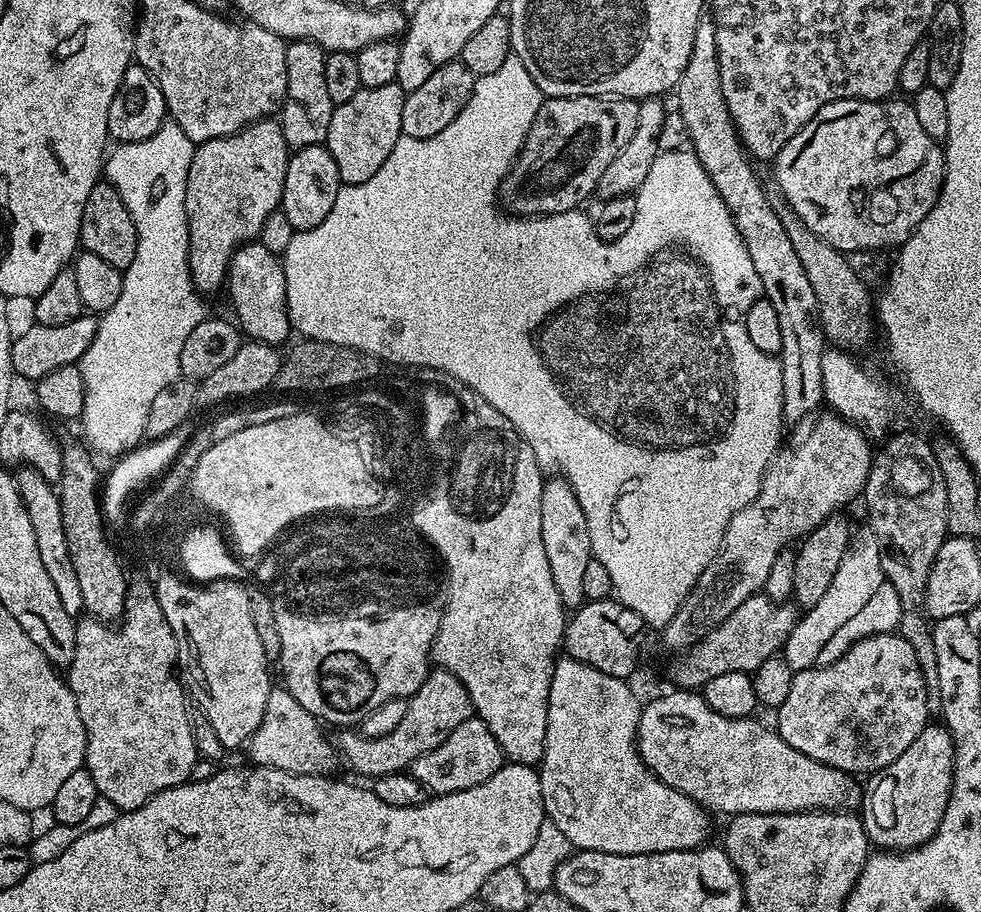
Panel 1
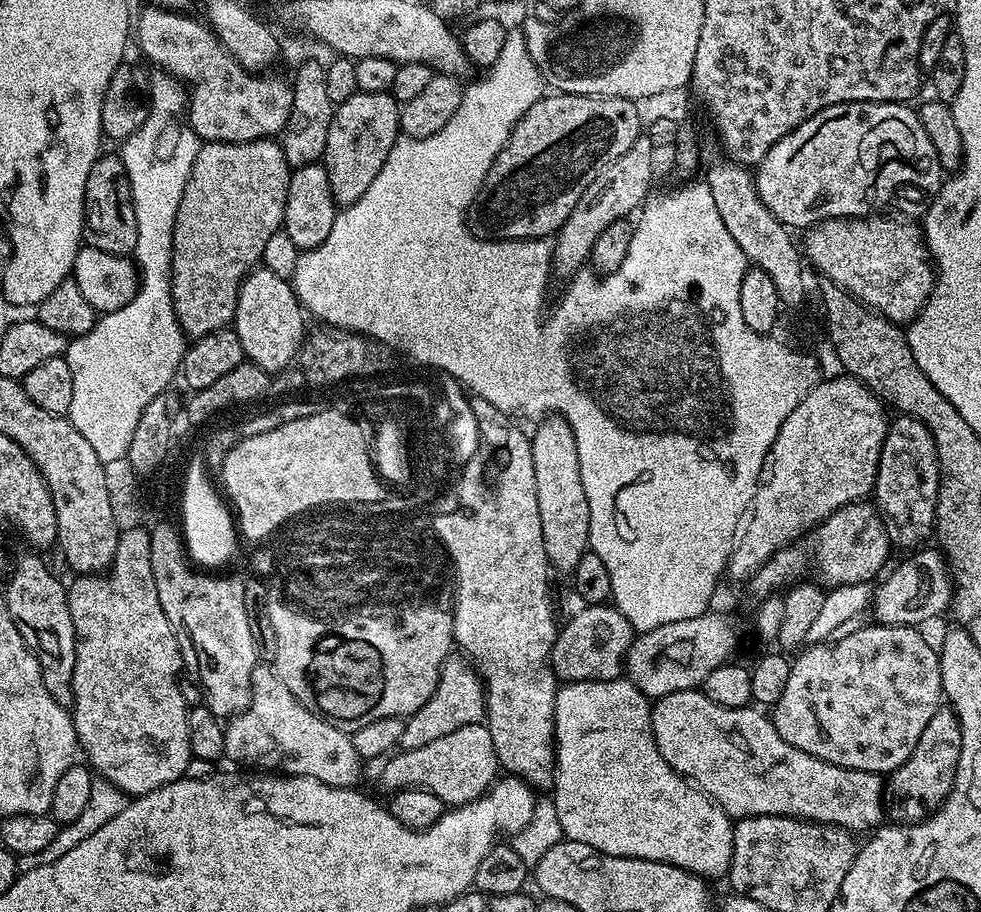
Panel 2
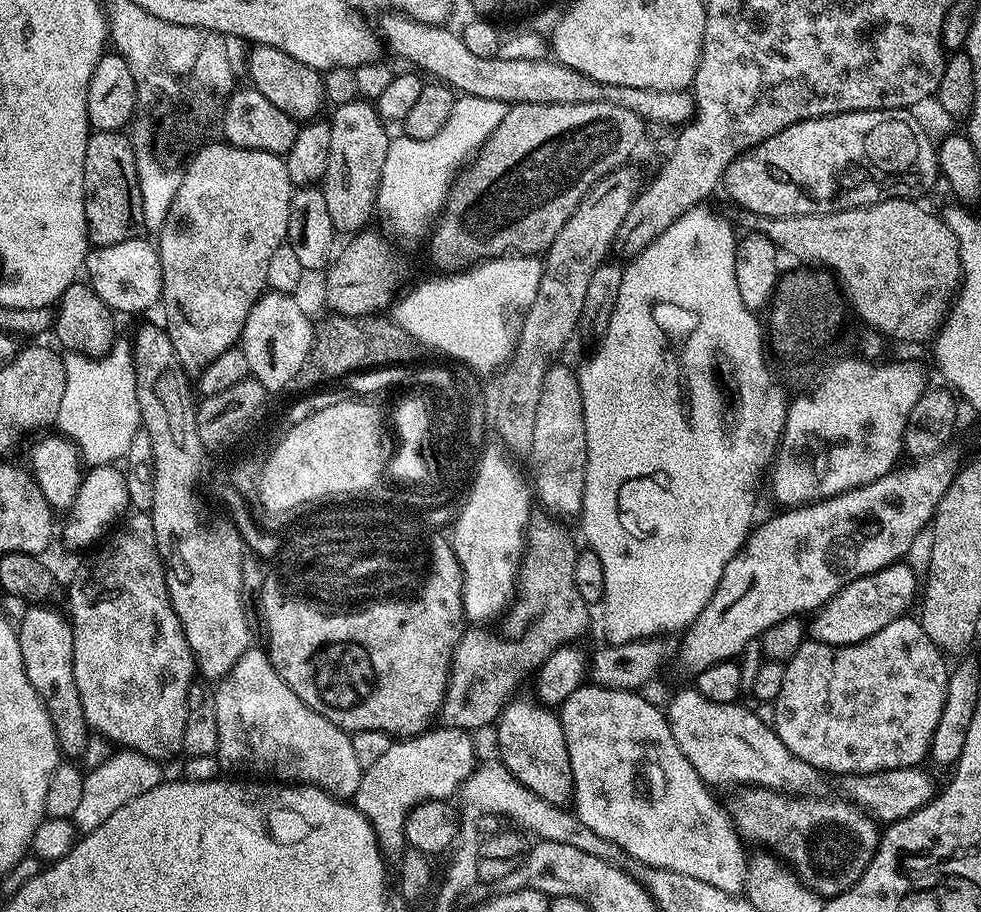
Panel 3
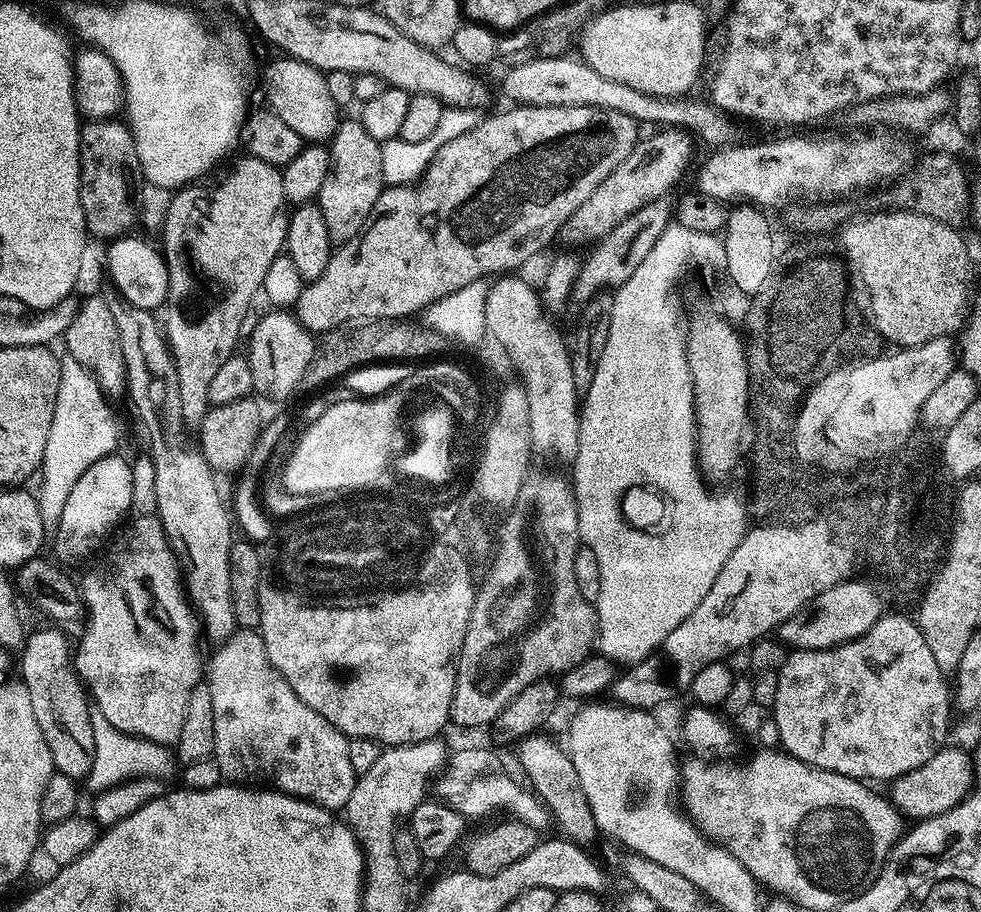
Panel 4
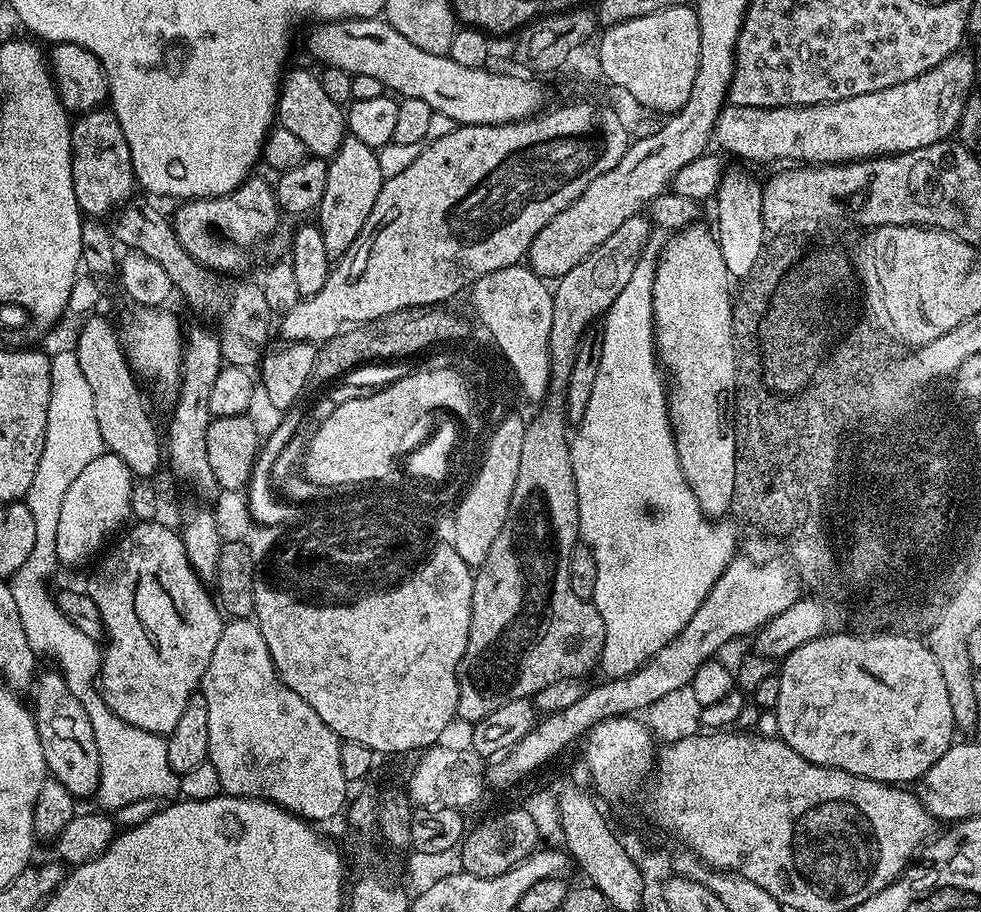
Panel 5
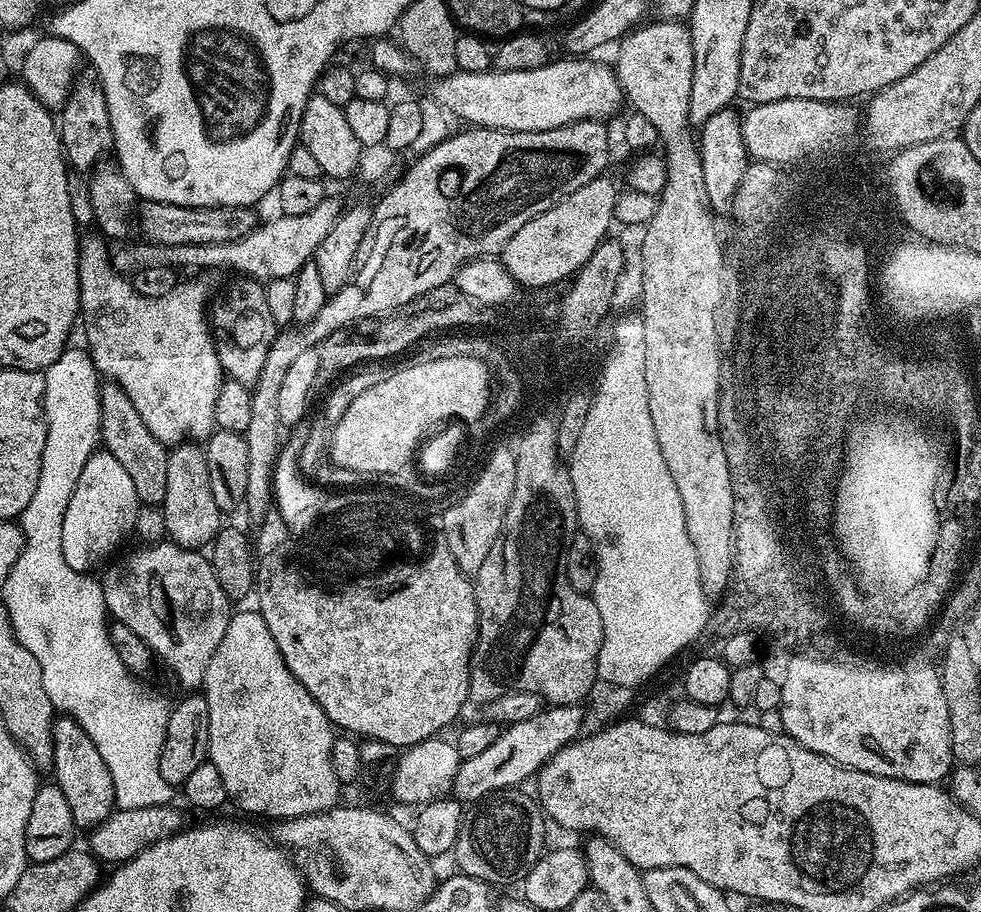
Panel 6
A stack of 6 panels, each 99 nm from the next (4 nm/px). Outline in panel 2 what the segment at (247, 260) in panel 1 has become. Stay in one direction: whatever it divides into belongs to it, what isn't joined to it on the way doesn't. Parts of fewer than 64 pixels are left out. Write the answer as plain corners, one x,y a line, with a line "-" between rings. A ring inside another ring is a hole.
257,266
240,283
234,331
242,342
245,357
257,364
263,372
275,370
304,343
304,320
306,313
300,299
296,297
296,289
289,281
278,278
274,270

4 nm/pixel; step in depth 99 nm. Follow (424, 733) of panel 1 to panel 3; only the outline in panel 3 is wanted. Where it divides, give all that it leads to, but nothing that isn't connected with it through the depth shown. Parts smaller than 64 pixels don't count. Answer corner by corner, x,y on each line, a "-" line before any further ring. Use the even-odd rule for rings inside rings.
533,519
526,533
526,549
518,581
518,604
520,600
520,612
524,615
525,624
513,636
495,636
492,632
483,632
480,626
469,627
460,636
448,671
448,688
438,713
439,723
443,727
477,730
487,724
488,727
495,725
504,711
504,705
513,697
515,692
512,691
524,672
535,673
544,660
554,654
554,650
579,641
579,636
588,628
590,605
584,601
582,594
578,594
578,586
574,586
574,562
578,545
562,527
554,524
556,522
553,519
544,519
548,520

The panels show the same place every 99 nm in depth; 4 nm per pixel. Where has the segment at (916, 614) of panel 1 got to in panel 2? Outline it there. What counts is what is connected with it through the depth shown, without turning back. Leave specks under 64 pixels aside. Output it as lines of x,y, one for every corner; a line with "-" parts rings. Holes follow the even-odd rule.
902,414
895,417
883,442
873,488
875,507
884,517
893,541
898,540
902,547
912,550
921,545
920,542
927,536
933,535
939,489
940,463
933,435
928,428
916,426
913,416

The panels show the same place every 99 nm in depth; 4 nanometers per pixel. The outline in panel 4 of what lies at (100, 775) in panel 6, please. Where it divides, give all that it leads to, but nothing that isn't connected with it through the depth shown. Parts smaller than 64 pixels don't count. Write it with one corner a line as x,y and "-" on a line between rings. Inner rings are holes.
49,627
27,633
18,652
18,675
30,694
30,706
34,710
34,718
38,718
38,730
42,730
46,746
50,746
53,769
66,774
66,778
80,782
90,774
96,757
93,709
90,707
90,697
76,673
73,649
70,644
68,648
68,640
59,632
59,627

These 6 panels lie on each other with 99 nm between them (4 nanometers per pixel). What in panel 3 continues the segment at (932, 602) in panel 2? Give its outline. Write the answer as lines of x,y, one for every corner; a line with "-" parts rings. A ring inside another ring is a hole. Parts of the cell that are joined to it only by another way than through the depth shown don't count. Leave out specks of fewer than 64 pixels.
903,562
898,566
889,564
872,575
860,576
854,582
848,583
817,611
813,624
810,624
809,635
813,640
836,647
857,644
876,634
890,622
907,615
915,598
917,601
919,590
920,580
915,570

